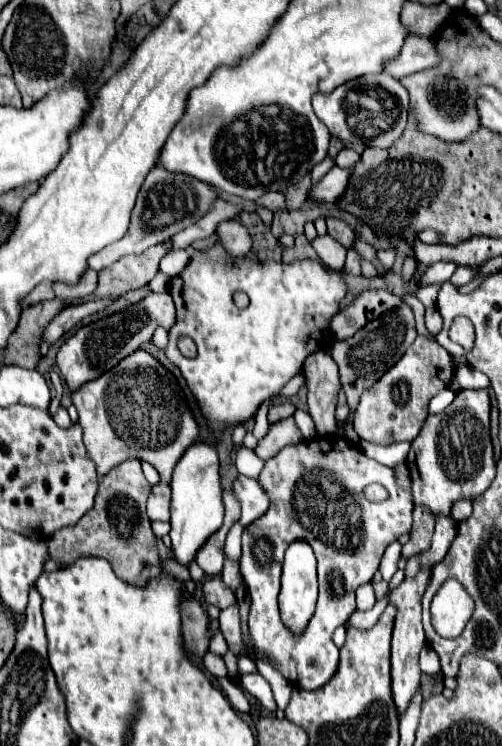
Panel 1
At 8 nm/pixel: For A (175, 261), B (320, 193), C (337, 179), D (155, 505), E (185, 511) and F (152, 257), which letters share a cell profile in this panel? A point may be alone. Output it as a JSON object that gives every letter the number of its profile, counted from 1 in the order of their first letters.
{"A":1,"B":2,"C":2,"D":3,"E":4,"F":5}

